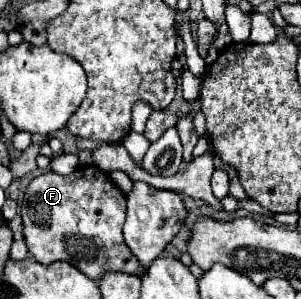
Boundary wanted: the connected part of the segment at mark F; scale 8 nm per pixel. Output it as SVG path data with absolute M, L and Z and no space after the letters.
M79 165L67 177L51 171L35 177L25 191L21 219L27 249L39 263L67 261L95 281L105 271L145 273L123 241L125 195L97 165Z

